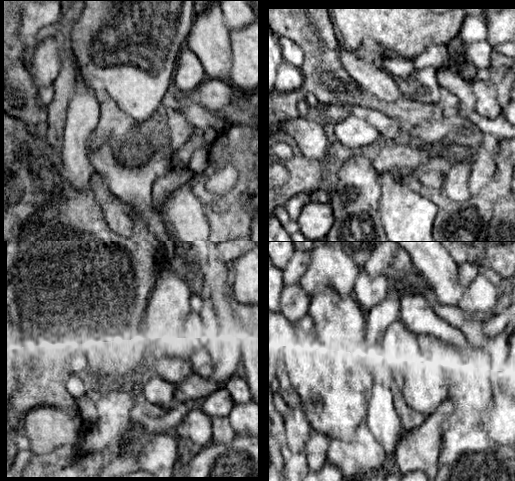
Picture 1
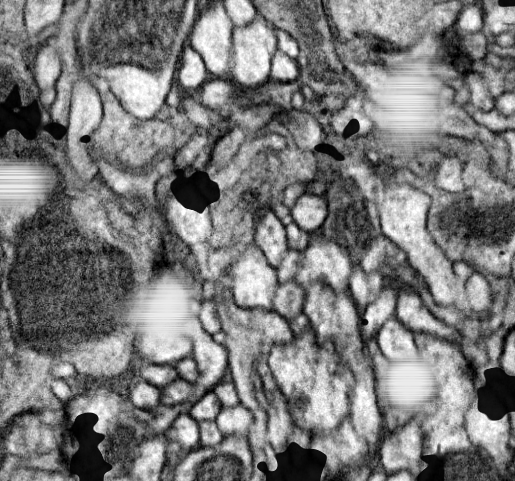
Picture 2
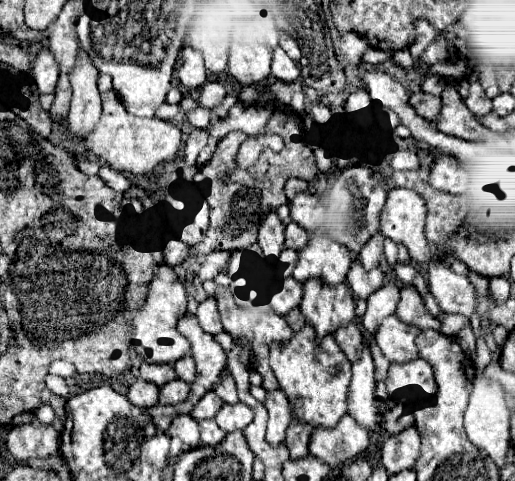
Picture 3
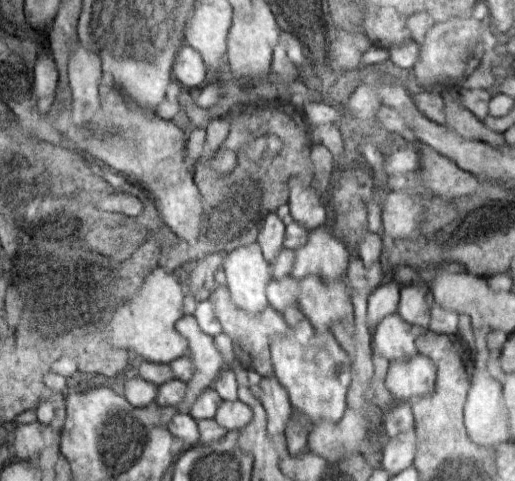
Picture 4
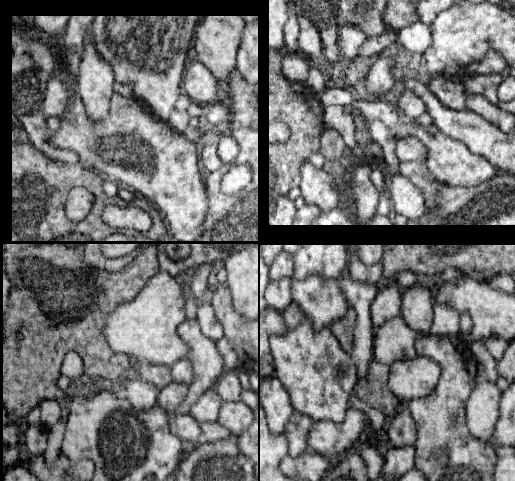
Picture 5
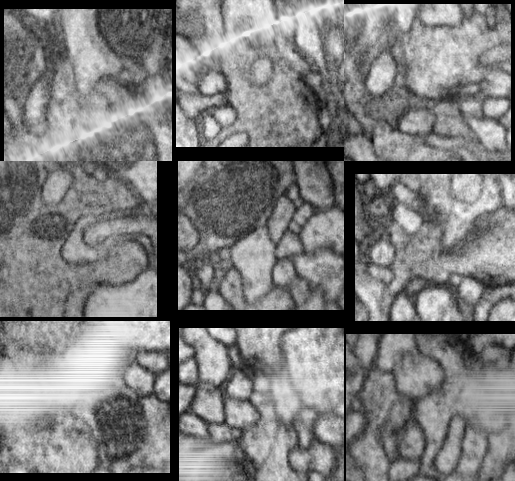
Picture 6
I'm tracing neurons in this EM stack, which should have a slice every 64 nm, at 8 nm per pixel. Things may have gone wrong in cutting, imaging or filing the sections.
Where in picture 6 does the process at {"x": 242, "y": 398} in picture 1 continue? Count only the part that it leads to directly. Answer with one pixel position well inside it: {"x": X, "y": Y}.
{"x": 240, "y": 386}

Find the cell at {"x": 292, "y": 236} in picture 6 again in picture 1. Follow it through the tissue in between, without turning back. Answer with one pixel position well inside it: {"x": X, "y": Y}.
{"x": 301, "y": 260}

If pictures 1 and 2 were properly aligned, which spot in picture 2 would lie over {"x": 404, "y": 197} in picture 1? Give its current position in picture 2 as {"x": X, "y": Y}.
{"x": 399, "y": 188}

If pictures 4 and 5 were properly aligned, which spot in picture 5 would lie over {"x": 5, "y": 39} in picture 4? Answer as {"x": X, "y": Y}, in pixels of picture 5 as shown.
{"x": 17, "y": 54}

